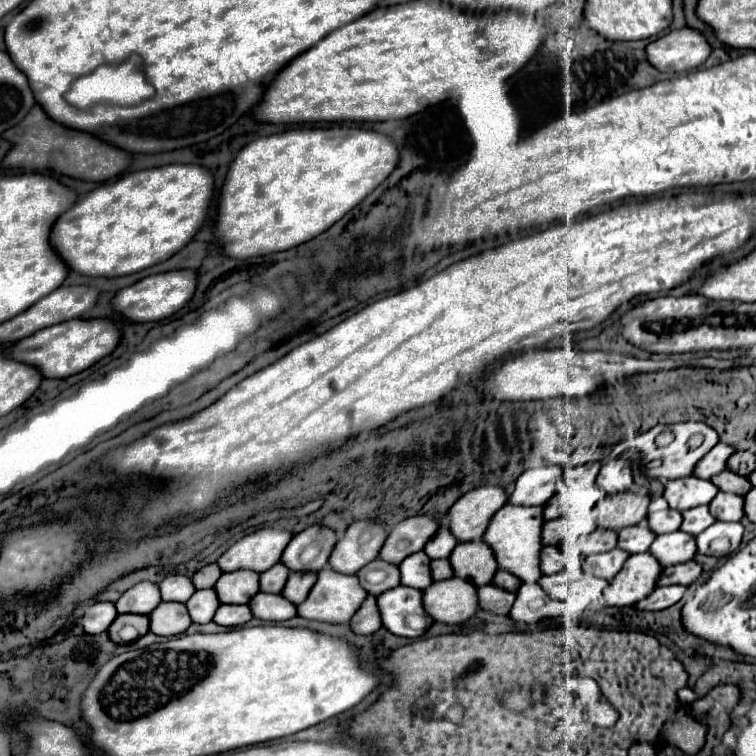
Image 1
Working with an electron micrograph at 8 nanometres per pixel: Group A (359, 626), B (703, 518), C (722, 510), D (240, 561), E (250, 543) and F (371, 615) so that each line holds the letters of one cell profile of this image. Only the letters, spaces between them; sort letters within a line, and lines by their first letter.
A F
B
C
D E

